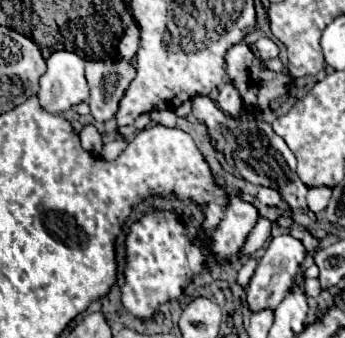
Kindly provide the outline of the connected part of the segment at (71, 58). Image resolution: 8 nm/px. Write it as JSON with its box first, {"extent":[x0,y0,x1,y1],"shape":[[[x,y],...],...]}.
{"extent":[39,51,89,113],"shape":[[[55,51],[47,59],[47,71],[39,81],[39,101],[49,113],[63,113],[89,99],[85,59],[79,53]]]}

